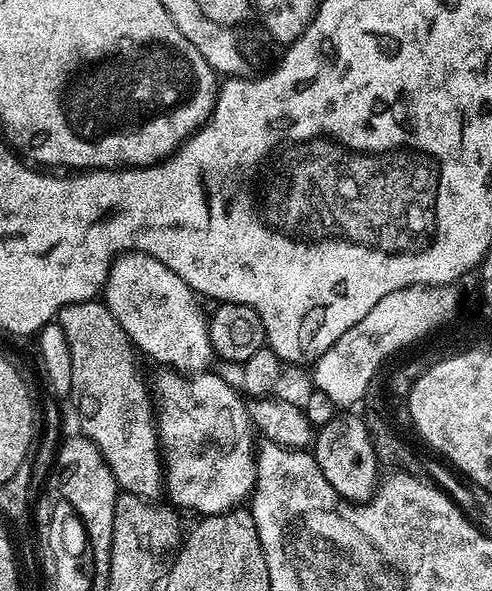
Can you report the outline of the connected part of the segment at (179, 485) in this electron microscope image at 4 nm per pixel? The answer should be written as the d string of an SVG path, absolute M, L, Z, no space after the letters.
M175 370L161 372L164 373L156 380L156 392L154 388L154 400L158 405L154 423L163 452L162 480L166 485L166 496L168 492L167 499L177 509L189 508L192 512L200 512L196 514L201 517L216 516L233 506L243 505L250 492L250 456L244 453L249 429L246 427L246 404L241 393L235 387L232 389L222 377L211 376L208 370L191 378Z

